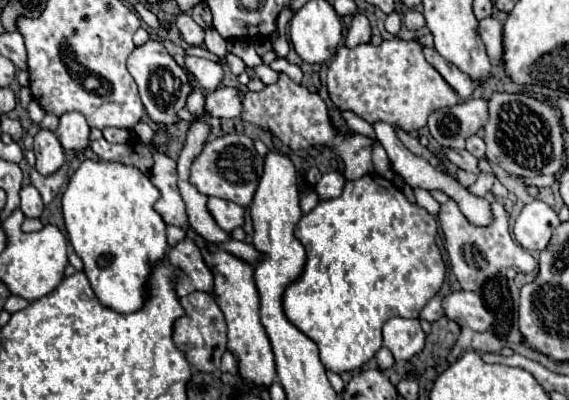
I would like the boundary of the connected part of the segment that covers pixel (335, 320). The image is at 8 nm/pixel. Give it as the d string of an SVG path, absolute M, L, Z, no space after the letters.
M368 173L362 179L348 181L340 197L320 201L296 225L296 237L306 247L306 265L302 275L292 281L282 295L286 317L308 335L320 349L320 361L326 371L344 373L364 367L382 347L382 325L390 317L418 317L422 307L432 299L446 275L442 253L436 247L434 217L412 205L406 195L378 173Z

